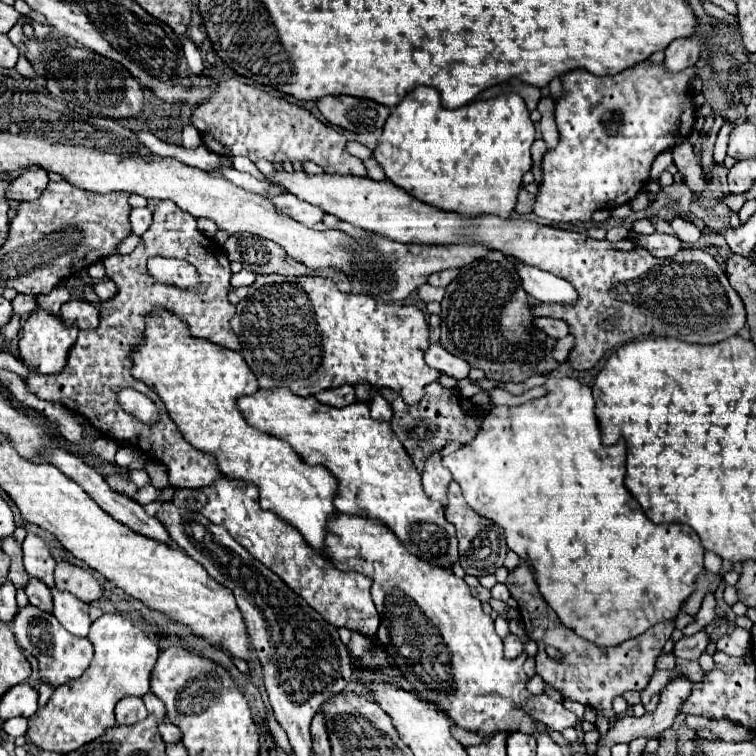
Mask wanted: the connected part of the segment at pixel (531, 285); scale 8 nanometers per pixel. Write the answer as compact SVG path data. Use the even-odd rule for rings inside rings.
M517 263L515 267L521 277L523 289L533 299L537 299L541 303L561 303L561 305L571 305L577 301L579 295L569 281L559 279L551 273L545 273L541 269L525 265L525 263Z

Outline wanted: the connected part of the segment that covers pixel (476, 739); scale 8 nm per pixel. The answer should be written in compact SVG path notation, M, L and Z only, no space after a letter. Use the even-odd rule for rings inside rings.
M457 725L451 727L451 733L463 747L469 747L469 745L475 745L475 743L483 743L481 735L477 735L477 733L473 733L473 731L465 731L465 729L457 727Z

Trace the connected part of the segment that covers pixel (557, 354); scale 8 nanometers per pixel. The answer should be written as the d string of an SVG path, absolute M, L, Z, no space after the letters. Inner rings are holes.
M569 333L567 337L563 337L563 339L557 341L557 345L555 345L555 349L553 349L553 357L555 357L559 363L567 361L567 357L569 357L573 345L575 345L575 337Z

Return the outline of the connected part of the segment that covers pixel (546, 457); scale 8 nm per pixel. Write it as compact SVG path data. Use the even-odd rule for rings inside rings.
M549 377L543 385L547 389L547 395L531 399L517 407L493 407L489 415L485 415L483 425L479 427L475 439L467 445L463 445L459 451L443 457L443 465L451 471L453 479L459 483L463 497L467 499L467 505L475 509L481 517L487 517L501 525L505 529L505 541L509 549L513 549L521 559L525 559L537 579L539 591L543 593L543 599L551 603L551 609L559 615L559 619L571 627L579 637L589 639L591 643L597 643L601 647L611 647L617 643L623 643L625 639L637 637L645 633L649 627L653 627L659 621L675 619L679 613L681 603L693 593L695 589L695 577L703 569L703 555L705 549L699 543L699 537L691 527L685 525L655 525L643 515L643 509L639 507L637 499L627 491L623 477L625 477L625 441L617 441L615 445L603 445L603 433L595 415L595 401L591 395L589 385L581 385L577 379L565 377Z

